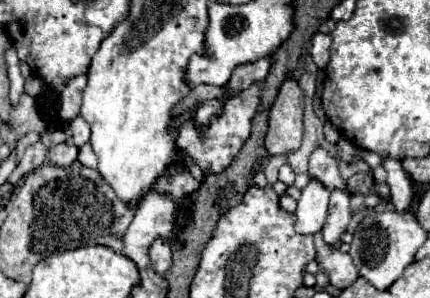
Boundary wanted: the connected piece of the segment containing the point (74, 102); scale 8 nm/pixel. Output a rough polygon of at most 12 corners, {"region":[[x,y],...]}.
{"region":[[86,75],[64,85],[58,117],[74,119],[80,113]]}

